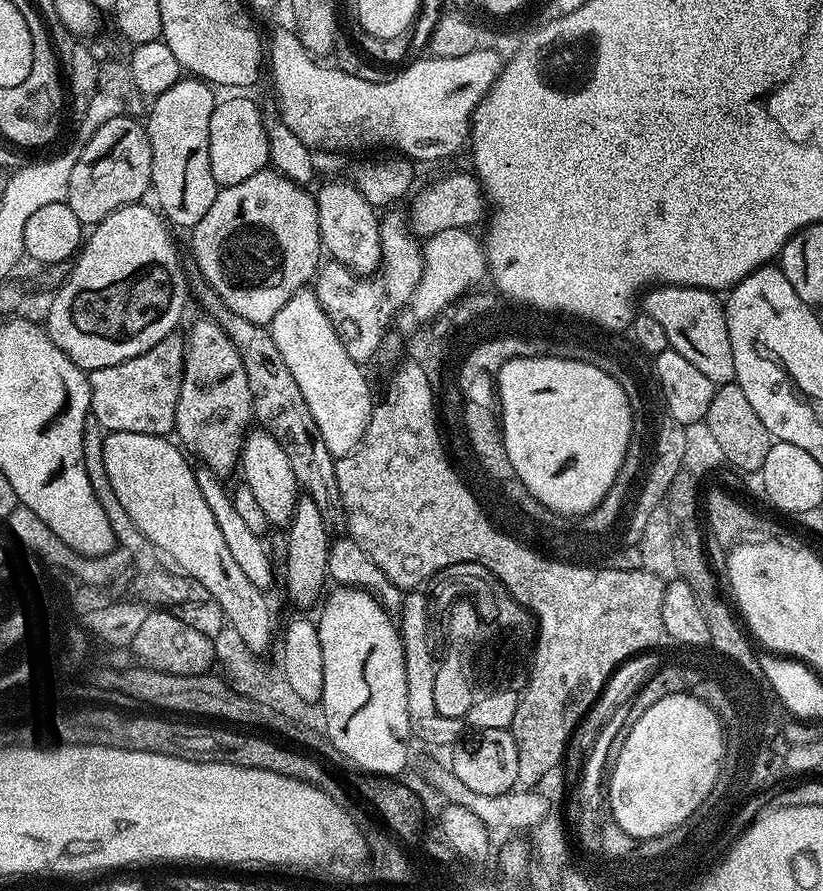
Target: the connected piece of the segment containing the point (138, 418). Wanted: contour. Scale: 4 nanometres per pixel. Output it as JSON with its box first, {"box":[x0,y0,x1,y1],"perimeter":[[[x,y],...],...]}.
{"box":[89,332,185,437],"perimeter":[[[178,332],[167,335],[145,354],[120,362],[117,366],[89,371],[92,388],[91,413],[106,426],[134,426],[138,433],[167,437],[175,431],[177,402],[184,373],[185,337]]]}

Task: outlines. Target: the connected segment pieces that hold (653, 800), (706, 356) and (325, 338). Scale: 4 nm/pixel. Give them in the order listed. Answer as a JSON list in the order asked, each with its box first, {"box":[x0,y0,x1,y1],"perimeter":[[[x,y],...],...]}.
[{"box":[608,691,718,842],"perimeter":[[[687,691],[675,692],[661,701],[654,702],[650,710],[646,710],[632,721],[631,729],[623,737],[614,763],[610,768],[608,794],[610,810],[614,814],[614,822],[626,830],[634,839],[641,842],[655,842],[664,828],[684,823],[684,816],[696,808],[703,792],[708,792],[710,777],[716,771],[718,759],[718,738],[714,724],[707,713],[703,712],[705,703]]]},{"box":[642,284,735,385],"perimeter":[[[662,284],[653,286],[643,293],[642,310],[654,318],[658,318],[659,324],[666,330],[666,338],[671,351],[682,354],[682,358],[698,369],[714,385],[731,384],[735,381],[734,374],[734,350],[730,350],[730,330],[726,330],[726,318],[724,317],[725,301],[720,300],[711,288],[695,288],[694,286],[682,286],[681,284]]]},{"box":[268,286,374,458],"perimeter":[[[305,286],[291,296],[286,305],[275,314],[268,329],[275,346],[278,347],[278,352],[282,355],[283,362],[290,368],[290,374],[293,375],[294,382],[298,384],[302,398],[306,400],[310,414],[314,416],[315,425],[318,426],[318,432],[322,435],[326,448],[334,458],[345,456],[363,440],[366,426],[372,416],[374,395],[372,396],[364,374],[365,369],[350,358],[333,324],[326,316],[326,312],[319,305],[315,291],[309,287]]]}]

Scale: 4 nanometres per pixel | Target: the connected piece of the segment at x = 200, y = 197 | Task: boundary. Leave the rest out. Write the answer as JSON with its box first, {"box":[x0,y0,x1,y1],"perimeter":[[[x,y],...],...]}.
{"box":[146,78,218,230],"perimeter":[[[181,78],[151,101],[146,127],[152,151],[152,187],[155,203],[169,225],[191,230],[210,210],[218,185],[210,174],[210,114],[218,103],[213,89],[197,78]]]}

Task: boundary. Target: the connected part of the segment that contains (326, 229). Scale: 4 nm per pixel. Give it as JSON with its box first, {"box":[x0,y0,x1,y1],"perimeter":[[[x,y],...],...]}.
{"box":[314,179,380,273],"perimeter":[[[347,179],[332,180],[315,189],[314,195],[323,251],[354,273],[375,273],[380,267],[380,216],[374,205]]]}

